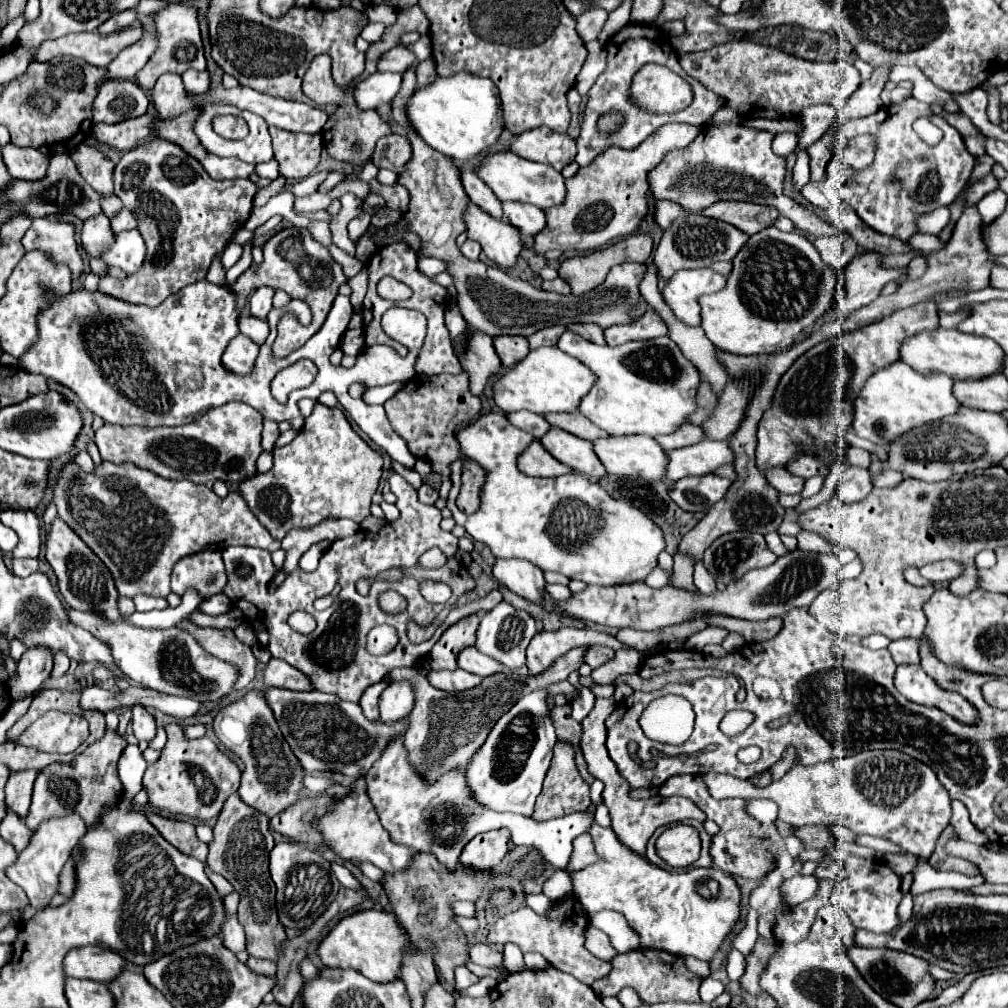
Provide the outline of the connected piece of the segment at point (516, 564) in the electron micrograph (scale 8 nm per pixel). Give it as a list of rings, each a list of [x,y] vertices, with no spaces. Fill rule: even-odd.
[[[497,559],[493,563],[493,577],[513,593],[533,603],[539,603],[545,593],[543,571],[523,559]]]

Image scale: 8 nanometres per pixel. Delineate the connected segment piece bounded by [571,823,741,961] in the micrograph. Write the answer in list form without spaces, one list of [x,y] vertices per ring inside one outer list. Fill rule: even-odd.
[[[591,827],[591,837],[599,861],[571,873],[575,897],[593,915],[603,909],[619,911],[639,933],[641,947],[653,947],[675,955],[711,961],[723,937],[739,917],[739,887],[731,875],[717,867],[691,867],[683,873],[669,873],[637,855],[615,837],[611,827]]]

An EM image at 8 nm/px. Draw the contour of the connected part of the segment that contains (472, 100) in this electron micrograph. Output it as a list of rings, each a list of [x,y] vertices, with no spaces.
[[[461,71],[451,77],[437,77],[433,83],[419,87],[405,105],[413,131],[435,151],[453,159],[473,159],[487,151],[503,131],[499,113],[497,87],[479,75]]]

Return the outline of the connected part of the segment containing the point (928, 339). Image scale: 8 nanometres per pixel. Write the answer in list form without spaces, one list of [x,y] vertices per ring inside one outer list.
[[[943,327],[917,333],[915,337],[907,337],[907,341],[903,341],[899,353],[901,353],[901,359],[919,373],[939,371],[939,373],[945,373],[949,377],[959,377],[959,379],[969,379],[969,377],[979,379],[979,377],[999,373],[1001,359],[1005,355],[1003,349],[987,337],[961,333],[957,329],[943,329]]]

